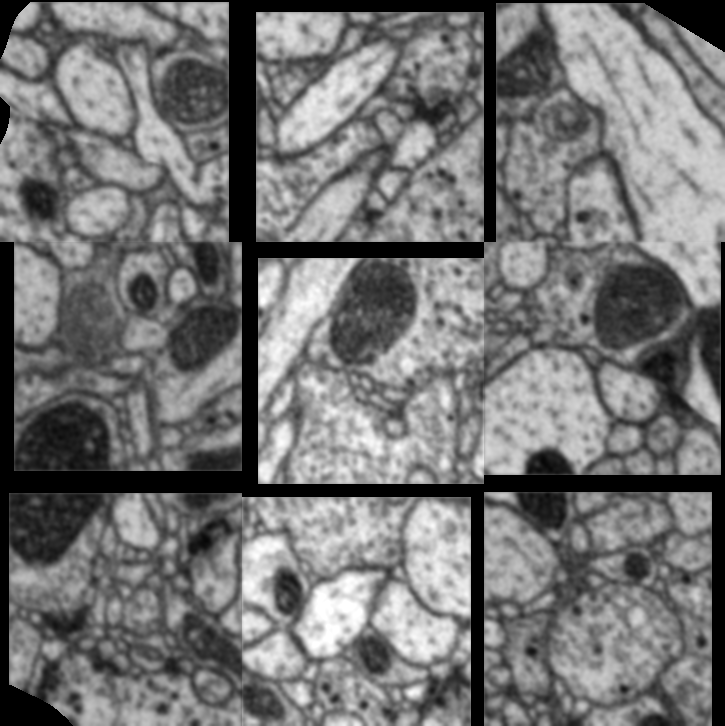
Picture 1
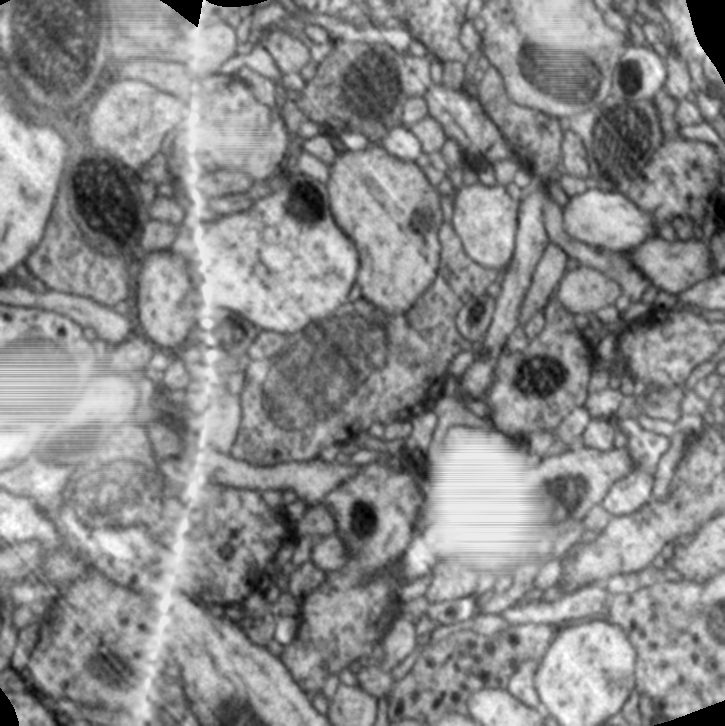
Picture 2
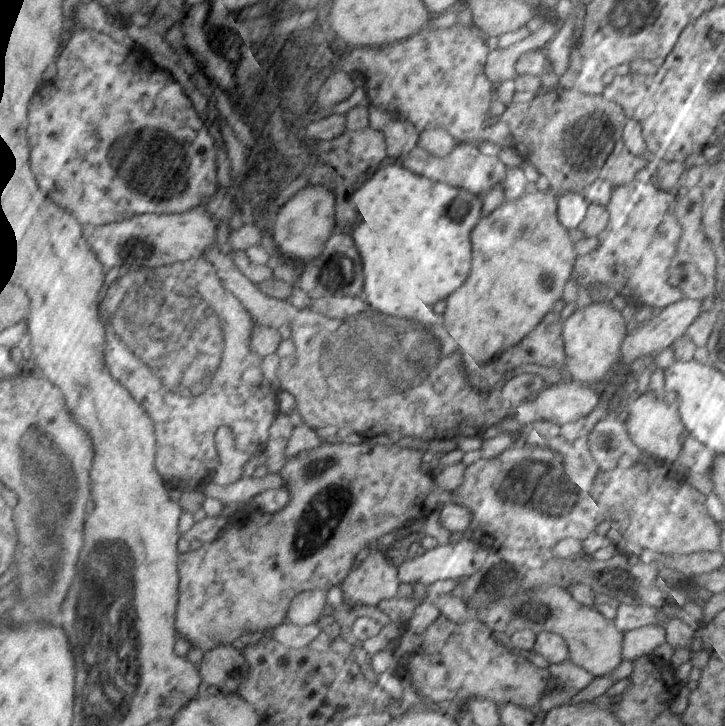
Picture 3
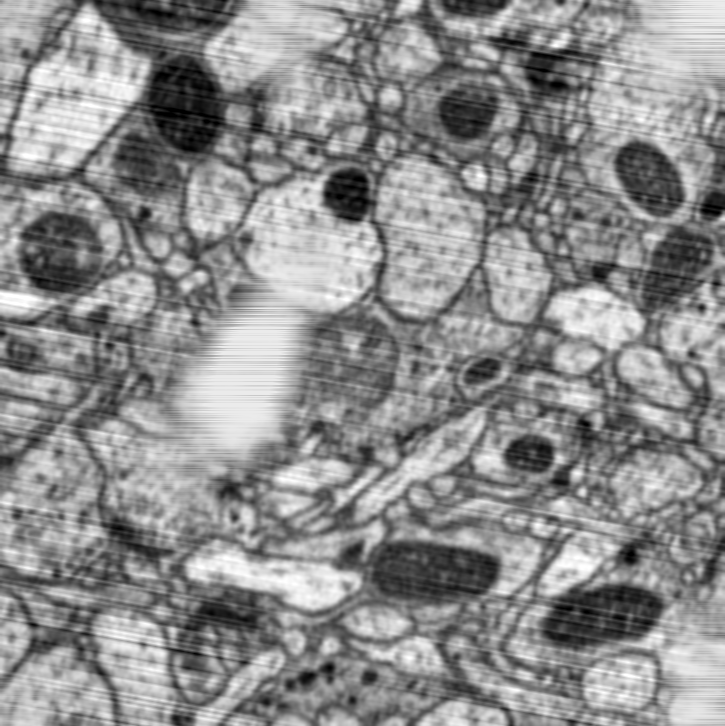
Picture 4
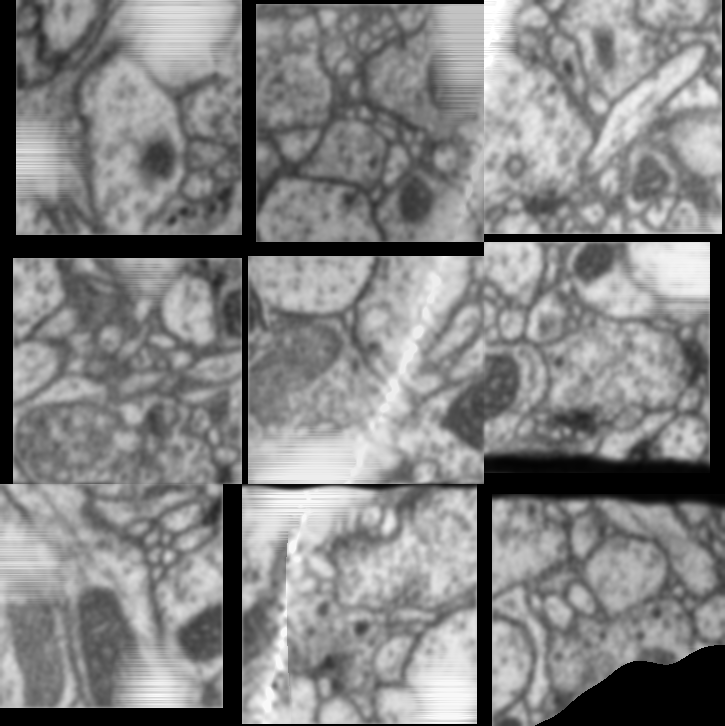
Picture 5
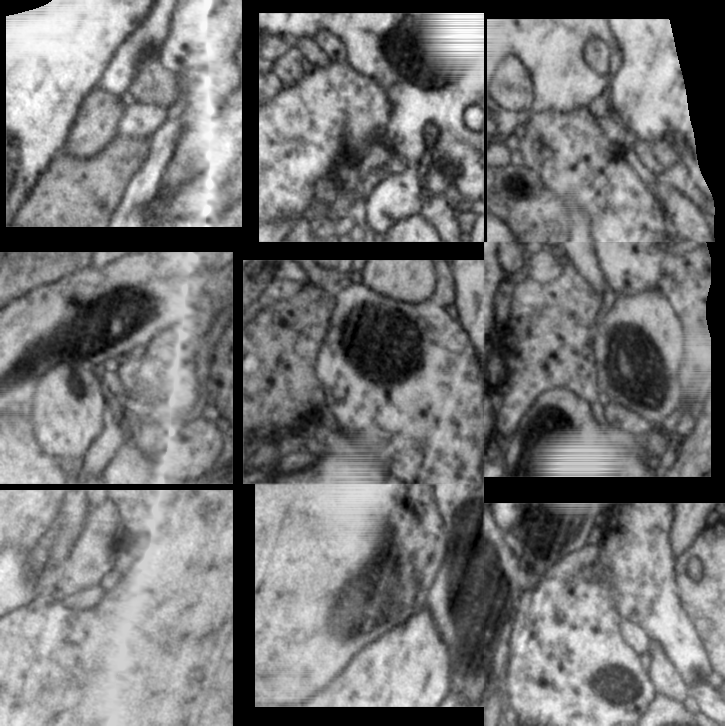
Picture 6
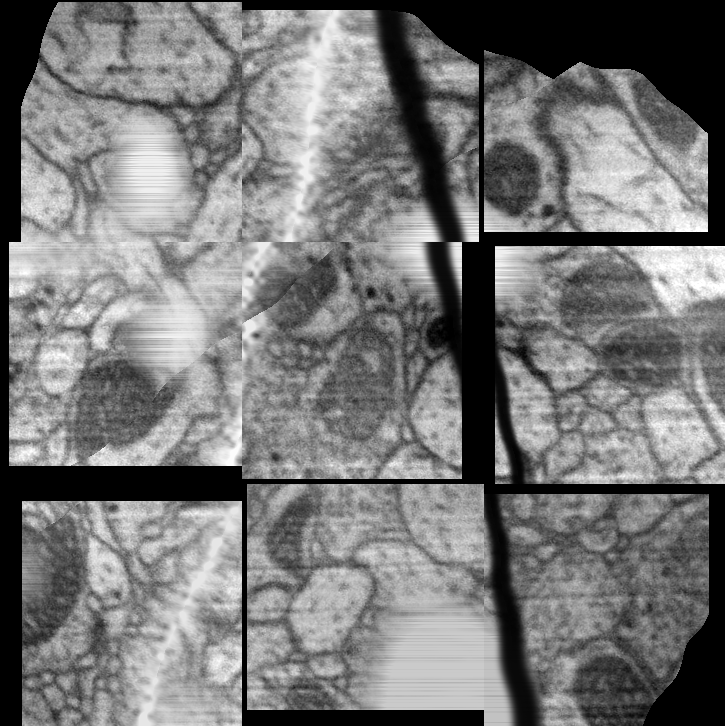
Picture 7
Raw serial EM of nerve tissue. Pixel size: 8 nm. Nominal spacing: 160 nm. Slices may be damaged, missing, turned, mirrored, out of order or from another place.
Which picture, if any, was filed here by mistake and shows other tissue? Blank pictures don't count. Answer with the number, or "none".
6

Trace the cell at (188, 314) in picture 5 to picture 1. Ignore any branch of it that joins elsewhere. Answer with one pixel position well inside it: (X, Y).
(630, 397)

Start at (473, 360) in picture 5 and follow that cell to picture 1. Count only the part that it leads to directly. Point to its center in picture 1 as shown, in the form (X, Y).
(247, 625)

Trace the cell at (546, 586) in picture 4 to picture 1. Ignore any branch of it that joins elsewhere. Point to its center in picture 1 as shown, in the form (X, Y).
(134, 525)

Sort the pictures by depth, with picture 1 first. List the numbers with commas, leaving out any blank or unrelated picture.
1, 7, 4, 2, 3, 5

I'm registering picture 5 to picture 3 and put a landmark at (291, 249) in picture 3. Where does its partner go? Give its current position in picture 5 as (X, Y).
(182, 318)

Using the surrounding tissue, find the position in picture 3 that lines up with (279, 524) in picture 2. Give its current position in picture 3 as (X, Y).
(258, 456)

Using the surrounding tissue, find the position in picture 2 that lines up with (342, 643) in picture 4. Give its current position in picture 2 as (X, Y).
(447, 620)

